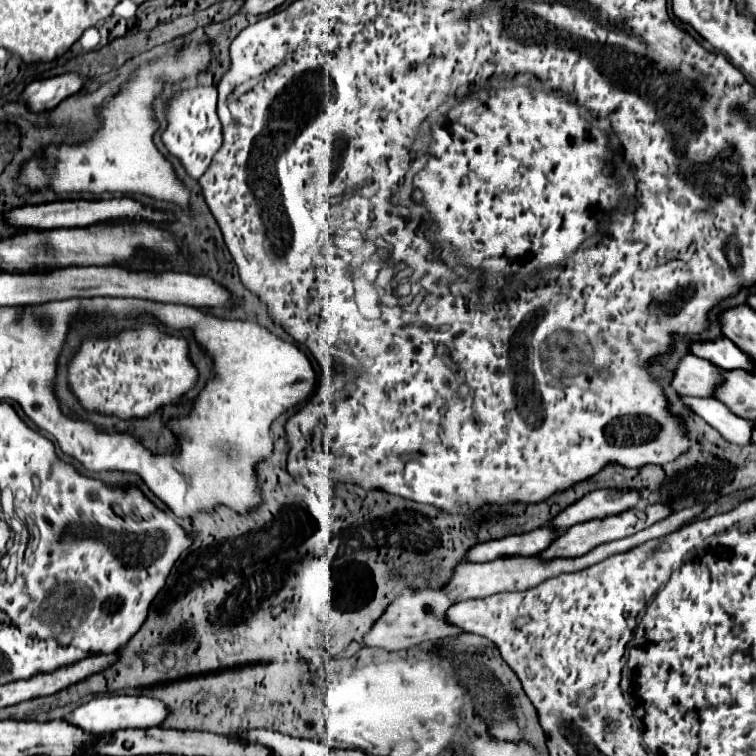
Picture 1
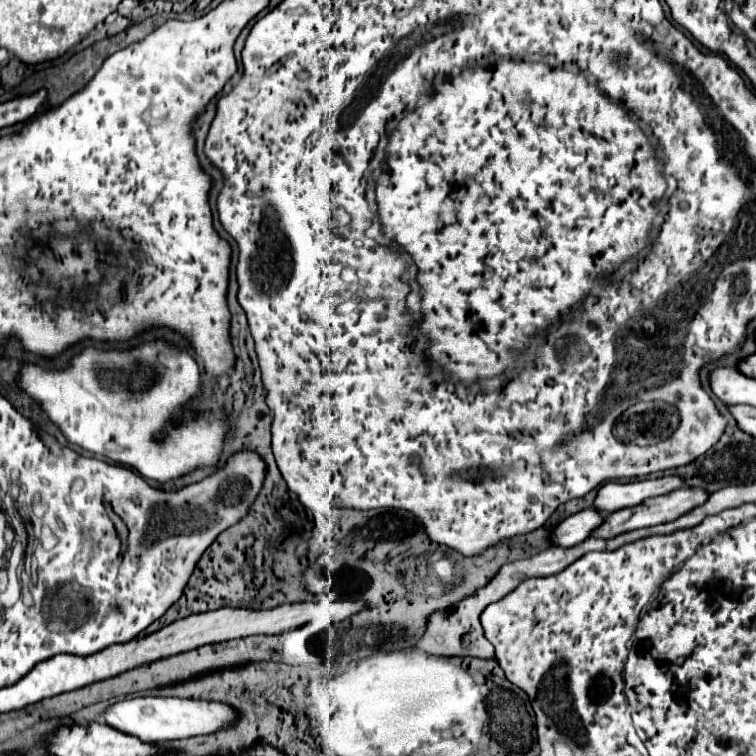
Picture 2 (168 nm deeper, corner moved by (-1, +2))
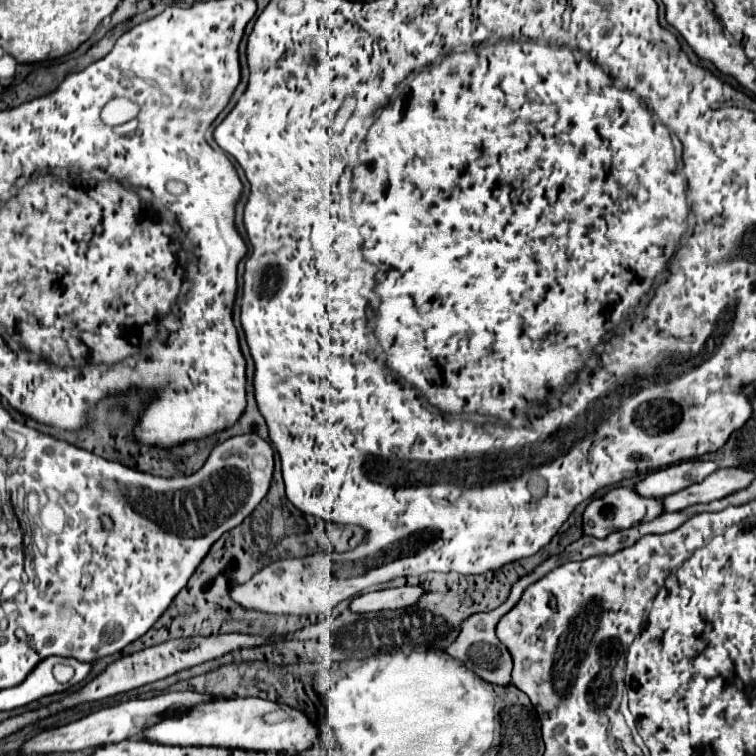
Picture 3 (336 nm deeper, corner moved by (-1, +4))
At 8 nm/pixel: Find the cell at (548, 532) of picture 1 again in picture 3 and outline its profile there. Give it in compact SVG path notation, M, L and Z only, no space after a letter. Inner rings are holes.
M615 487L585 507L583 535L605 539L613 531L631 529L657 515L661 515L661 501L641 499L627 487Z

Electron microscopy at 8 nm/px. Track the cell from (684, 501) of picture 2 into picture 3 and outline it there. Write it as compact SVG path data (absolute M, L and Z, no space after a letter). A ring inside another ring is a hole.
M737 467L719 469L719 471L711 473L705 481L695 483L669 497L663 497L661 499L663 511L681 511L681 509L697 505L697 503L709 503L715 499L723 499L725 495L747 487L753 479L755 479L755 475L745 469L737 469Z

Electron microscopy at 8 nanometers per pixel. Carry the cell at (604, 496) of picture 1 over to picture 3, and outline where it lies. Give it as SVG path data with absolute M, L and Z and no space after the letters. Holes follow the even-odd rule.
M681 461L681 463L669 465L665 469L657 469L655 473L637 481L633 485L633 491L641 497L661 499L661 497L673 495L693 483L701 483L715 469L717 469L717 465L711 461Z

